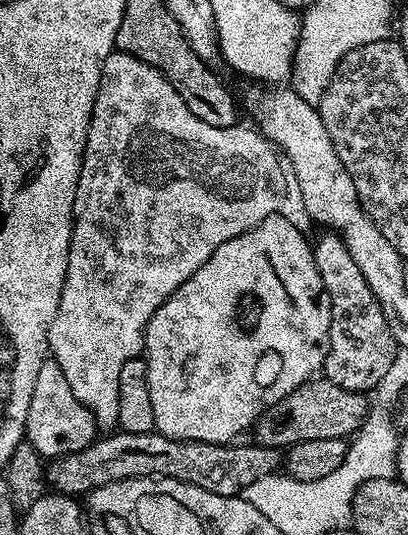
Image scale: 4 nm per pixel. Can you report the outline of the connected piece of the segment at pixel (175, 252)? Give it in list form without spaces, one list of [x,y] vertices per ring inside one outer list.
[[[115,49],[114,53],[108,56],[108,60],[104,60],[104,68],[100,76],[100,88],[96,92],[96,104],[90,113],[90,127],[88,128],[88,140],[86,141],[84,156],[82,157],[80,180],[76,184],[74,227],[72,228],[72,240],[70,241],[70,251],[68,252],[68,272],[64,280],[64,288],[60,292],[60,308],[56,308],[56,316],[52,320],[50,331],[48,332],[48,340],[50,341],[49,353],[56,360],[56,364],[60,364],[61,370],[64,371],[64,380],[68,380],[68,385],[72,387],[72,393],[76,395],[76,400],[80,400],[80,404],[84,404],[92,411],[99,427],[113,427],[118,421],[118,413],[120,412],[120,400],[118,399],[120,396],[120,372],[124,369],[124,364],[128,364],[128,360],[139,357],[143,353],[146,345],[146,325],[150,323],[152,316],[160,308],[160,304],[164,304],[164,300],[168,300],[168,296],[172,296],[172,292],[176,292],[176,288],[180,288],[180,284],[184,284],[194,275],[208,260],[208,256],[212,256],[212,252],[216,252],[216,248],[220,248],[220,244],[228,244],[228,240],[232,240],[236,236],[256,228],[265,218],[277,214],[283,209],[282,201],[286,198],[286,178],[288,182],[288,174],[285,169],[282,171],[282,166],[284,168],[284,162],[280,157],[279,151],[257,129],[249,130],[245,124],[229,126],[228,128],[212,128],[212,124],[204,124],[204,120],[200,120],[200,116],[196,116],[188,109],[188,104],[184,104],[184,99],[180,96],[180,92],[176,92],[176,88],[172,88],[170,81],[159,70],[152,68],[152,64],[144,64],[144,60],[140,60],[131,54],[126,54],[120,49]]]

